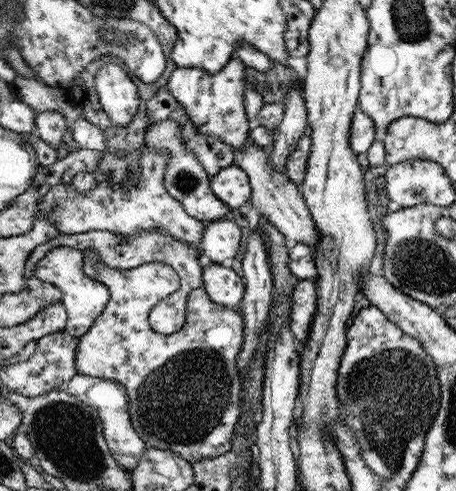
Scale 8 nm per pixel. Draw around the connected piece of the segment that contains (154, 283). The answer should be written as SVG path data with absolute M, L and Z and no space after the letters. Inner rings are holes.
M93 249L83 252L83 272L91 279L107 286L110 301L91 330L79 337L75 367L79 375L89 375L123 384L130 399L130 418L147 447L177 452L189 463L203 458L214 458L233 446L236 423L239 421L242 392L242 375L237 366L237 355L243 349L245 321L239 308L215 303L203 288L190 292L187 299L186 324L177 333L163 335L151 327L151 308L177 291L180 279L173 266L151 262L129 269L111 269L101 263Z

